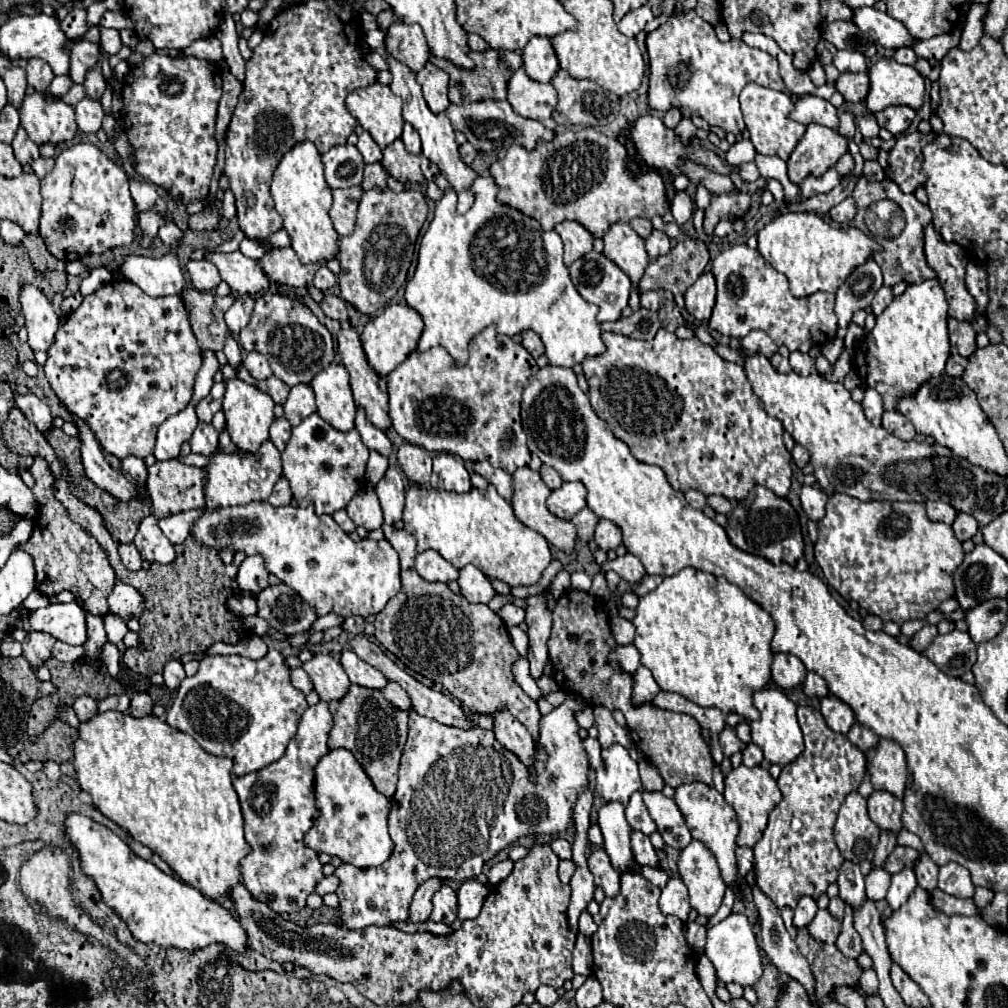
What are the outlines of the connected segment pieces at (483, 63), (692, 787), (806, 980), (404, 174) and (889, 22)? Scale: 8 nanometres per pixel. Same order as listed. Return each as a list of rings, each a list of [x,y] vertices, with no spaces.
[[[486,49],[486,51],[470,51],[470,59],[474,61],[474,69],[462,69],[454,65],[452,61],[440,59],[434,53],[430,53],[430,61],[450,75],[450,93],[448,93],[450,101],[470,103],[470,101],[480,101],[480,99],[506,99],[506,81],[522,65],[522,57],[514,51]]]
[[[686,783],[676,787],[674,793],[674,801],[678,805],[678,809],[682,811],[688,829],[692,831],[692,837],[698,841],[704,841],[712,853],[716,855],[722,879],[728,885],[734,885],[738,875],[736,875],[736,835],[738,835],[738,823],[736,823],[736,813],[734,809],[724,801],[724,797],[710,785],[704,783]]]
[[[756,885],[752,887],[752,893],[762,919],[762,927],[760,927],[762,949],[766,951],[768,959],[778,967],[778,971],[796,979],[810,993],[810,1001],[818,1005],[818,999],[814,995],[814,975],[810,971],[810,965],[806,957],[802,957],[802,953],[798,951],[798,945],[788,935],[778,909]]]
[[[400,139],[392,141],[384,149],[384,159],[382,159],[384,169],[398,179],[400,183],[422,183],[431,181],[438,172],[436,165],[432,164],[422,154],[412,155],[404,149],[404,143]]]
[[[874,7],[852,9],[850,21],[854,21],[862,31],[870,33],[870,37],[876,39],[876,43],[880,43],[886,49],[908,47],[914,43],[914,39],[908,35],[908,31],[902,23],[888,17],[886,13],[876,11]]]

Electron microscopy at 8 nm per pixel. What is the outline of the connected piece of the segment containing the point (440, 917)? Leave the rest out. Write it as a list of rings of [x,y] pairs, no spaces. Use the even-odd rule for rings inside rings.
[[[442,885],[442,889],[438,889],[438,893],[434,893],[432,903],[434,903],[434,911],[432,911],[430,919],[452,925],[456,919],[456,911],[458,911],[454,889],[448,885]]]

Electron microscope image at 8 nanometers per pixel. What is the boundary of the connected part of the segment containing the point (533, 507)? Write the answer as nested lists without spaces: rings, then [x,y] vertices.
[[[520,467],[516,469],[516,473],[512,475],[514,479],[514,497],[512,497],[512,509],[514,509],[514,515],[530,529],[542,533],[550,545],[554,545],[558,551],[564,551],[564,553],[572,553],[574,551],[574,545],[578,541],[578,533],[574,529],[574,523],[568,521],[568,519],[558,519],[554,517],[548,507],[546,507],[546,499],[550,495],[550,489],[544,485],[542,477],[538,475],[538,471],[532,471],[530,467]]]

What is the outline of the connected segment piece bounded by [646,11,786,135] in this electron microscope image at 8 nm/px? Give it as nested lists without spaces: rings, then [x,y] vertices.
[[[694,11],[670,17],[656,31],[648,33],[646,47],[650,55],[648,105],[656,111],[678,107],[684,115],[698,115],[710,125],[736,135],[746,129],[738,95],[748,81],[786,91],[778,61],[770,53],[748,47],[742,39],[720,43],[714,35],[714,27],[702,21]]]

